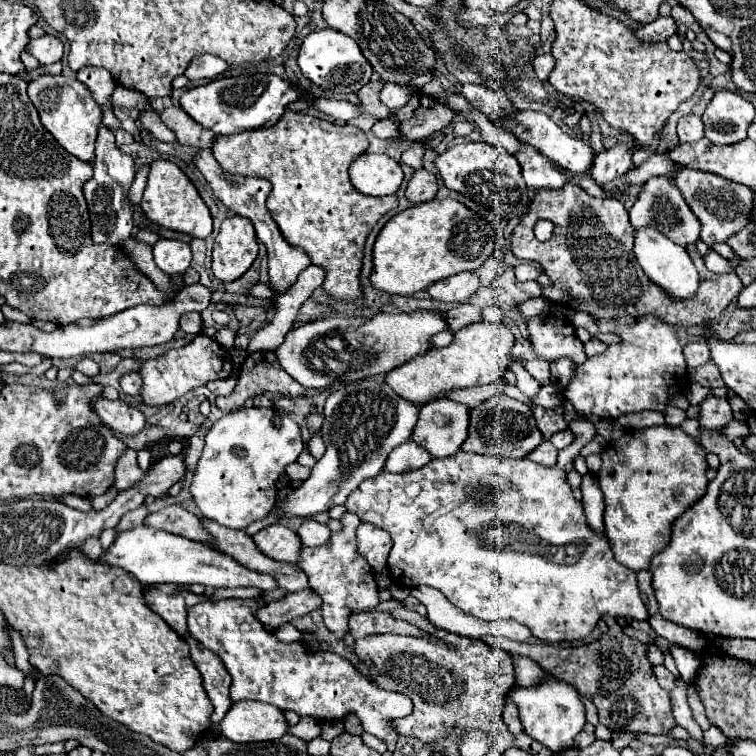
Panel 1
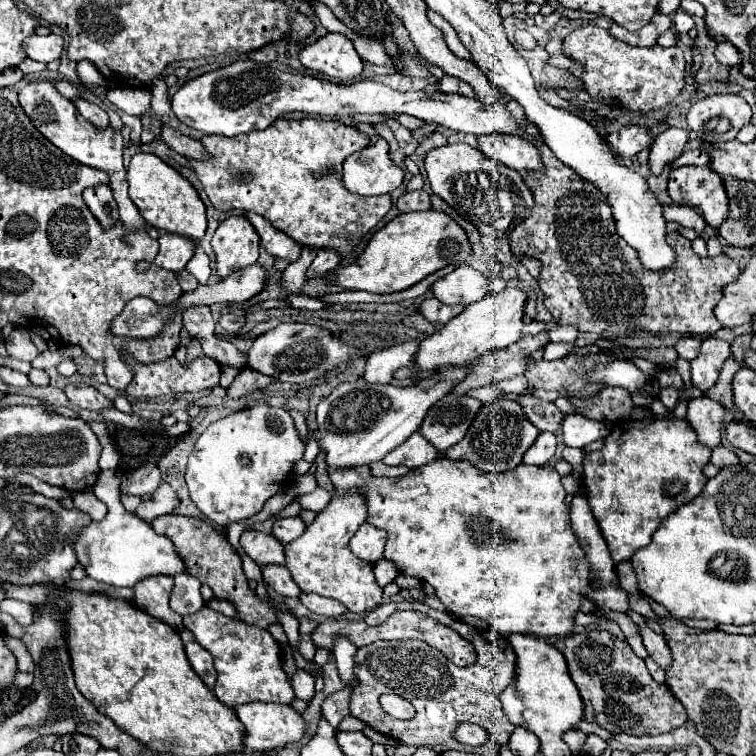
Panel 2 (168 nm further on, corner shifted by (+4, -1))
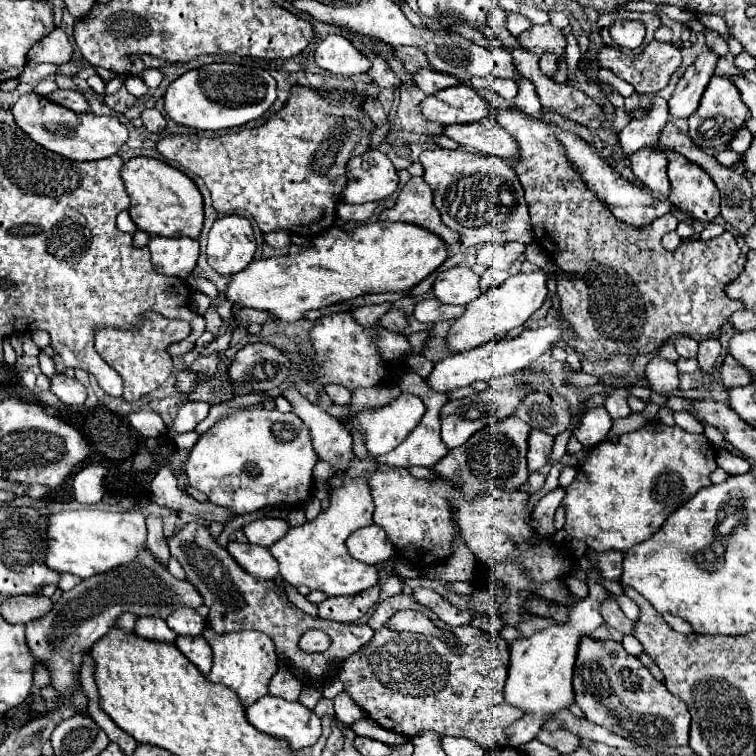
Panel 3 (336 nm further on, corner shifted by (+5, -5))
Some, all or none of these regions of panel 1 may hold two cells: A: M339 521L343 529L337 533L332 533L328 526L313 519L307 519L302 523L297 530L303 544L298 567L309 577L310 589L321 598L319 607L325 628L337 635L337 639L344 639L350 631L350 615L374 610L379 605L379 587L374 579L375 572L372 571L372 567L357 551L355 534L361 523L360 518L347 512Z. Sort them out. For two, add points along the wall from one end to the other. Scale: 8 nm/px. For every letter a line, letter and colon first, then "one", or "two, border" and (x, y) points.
A: two, border (333, 533), (329, 540), (320, 546), (303, 547)

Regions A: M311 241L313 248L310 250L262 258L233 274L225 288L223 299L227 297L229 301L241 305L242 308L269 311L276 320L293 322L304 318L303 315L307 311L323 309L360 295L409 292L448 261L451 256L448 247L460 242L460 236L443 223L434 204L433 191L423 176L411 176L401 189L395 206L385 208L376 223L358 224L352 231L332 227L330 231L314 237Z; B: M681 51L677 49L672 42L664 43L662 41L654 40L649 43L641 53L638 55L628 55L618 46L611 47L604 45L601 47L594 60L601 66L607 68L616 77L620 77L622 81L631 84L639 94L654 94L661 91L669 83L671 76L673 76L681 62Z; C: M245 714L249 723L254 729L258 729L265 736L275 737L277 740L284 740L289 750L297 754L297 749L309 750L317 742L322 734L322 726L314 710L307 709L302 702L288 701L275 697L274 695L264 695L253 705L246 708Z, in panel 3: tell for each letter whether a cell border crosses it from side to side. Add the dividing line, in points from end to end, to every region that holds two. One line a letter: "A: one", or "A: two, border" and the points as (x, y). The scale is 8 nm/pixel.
A: two, border (379, 220), (405, 221), (407, 223), (419, 224), (437, 235), (448, 246)
B: one
C: one

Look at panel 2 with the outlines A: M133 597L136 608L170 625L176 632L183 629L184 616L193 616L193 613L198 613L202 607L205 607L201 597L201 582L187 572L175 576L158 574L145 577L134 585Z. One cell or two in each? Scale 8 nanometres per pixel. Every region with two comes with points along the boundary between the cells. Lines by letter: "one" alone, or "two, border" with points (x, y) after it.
A: two, border (173, 576), (173, 585), (169, 592), (168, 604), (182, 617)

